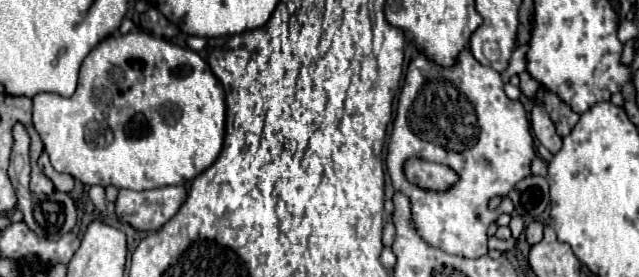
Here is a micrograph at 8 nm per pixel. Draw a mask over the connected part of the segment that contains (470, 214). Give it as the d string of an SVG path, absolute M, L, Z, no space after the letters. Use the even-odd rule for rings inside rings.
M465 48L459 52L457 62L453 66L439 66L429 56L419 52L407 68L405 82L397 102L397 118L393 122L391 140L387 146L387 172L391 176L393 188L403 192L411 202L411 222L417 234L433 248L439 248L447 254L463 256L463 258L479 258L487 254L487 226L497 220L501 214L511 214L513 204L511 200L503 200L497 210L489 210L487 202L493 196L505 196L513 190L513 186L531 174L531 160L535 158L533 136L529 130L529 120L525 108L519 100L509 100L503 90L503 80L497 70L491 66L479 64L473 54ZM409 158L421 158L437 164L449 166L457 174L457 182L443 190L425 190L417 184L411 184L405 174L403 166Z

